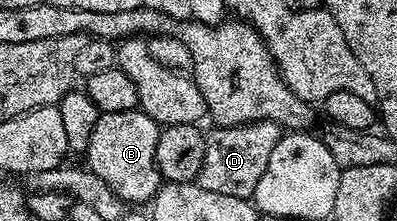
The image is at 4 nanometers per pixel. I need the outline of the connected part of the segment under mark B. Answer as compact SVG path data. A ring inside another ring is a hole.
M140 109L102 113L95 125L95 133L91 133L91 145L87 152L89 170L103 177L113 192L130 204L148 204L163 182L156 163L156 142L161 130L158 123Z

